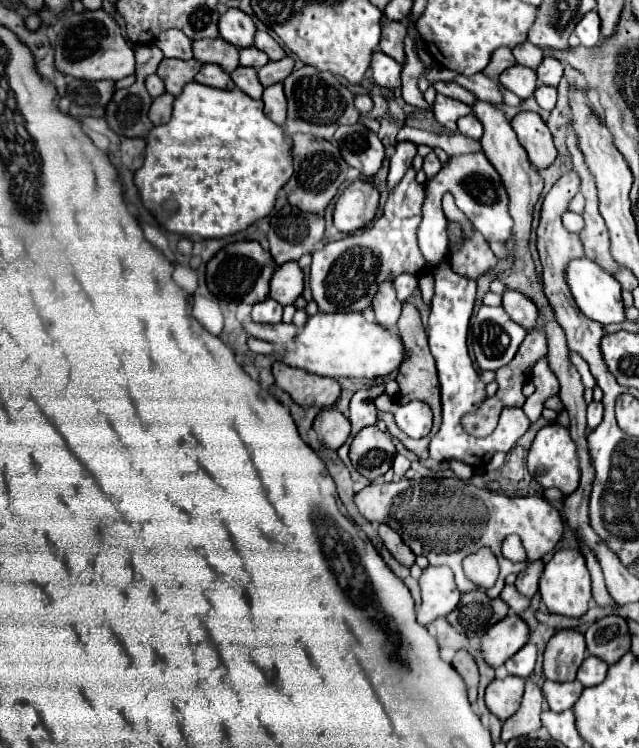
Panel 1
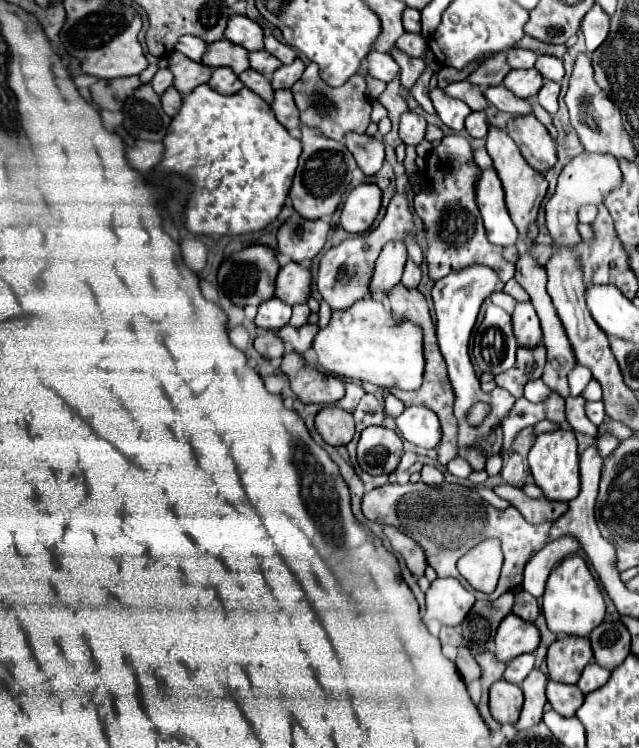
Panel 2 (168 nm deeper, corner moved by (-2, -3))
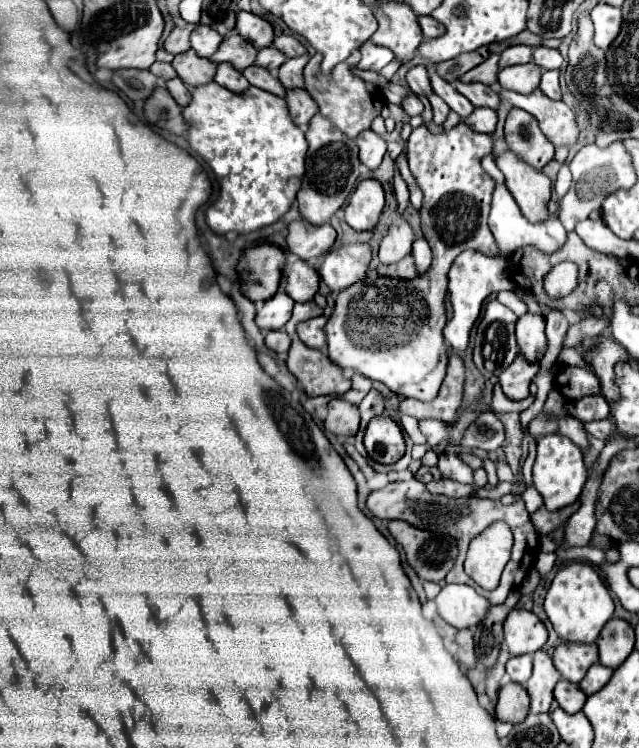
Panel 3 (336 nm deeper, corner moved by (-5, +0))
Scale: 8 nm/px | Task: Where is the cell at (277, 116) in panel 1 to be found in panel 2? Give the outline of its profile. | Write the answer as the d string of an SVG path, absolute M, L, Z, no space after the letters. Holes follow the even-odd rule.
M278 90L278 92L276 92L276 98L274 98L274 102L272 102L272 110L274 110L278 122L280 122L282 126L286 126L288 130L300 126L300 112L298 112L298 108L296 108L292 90Z

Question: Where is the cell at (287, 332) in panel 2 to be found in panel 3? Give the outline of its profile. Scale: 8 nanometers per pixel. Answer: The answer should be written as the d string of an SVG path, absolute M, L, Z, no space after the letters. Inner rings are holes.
M323 315L317 319L307 319L307 321L299 323L297 325L299 339L311 349L323 349L325 347L325 331L323 331L325 323L327 323L327 317L323 317Z

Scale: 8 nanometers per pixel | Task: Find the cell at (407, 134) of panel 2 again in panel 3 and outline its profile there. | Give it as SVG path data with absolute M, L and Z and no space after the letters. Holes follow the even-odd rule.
M415 95L405 97L403 103L401 103L401 107L403 107L403 111L405 111L409 117L417 117L417 115L423 113L423 103L421 103Z

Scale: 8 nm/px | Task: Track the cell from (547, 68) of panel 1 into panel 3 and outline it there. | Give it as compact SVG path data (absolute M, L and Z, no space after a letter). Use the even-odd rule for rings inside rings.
M537 47L535 53L533 53L533 61L535 61L541 69L549 71L549 69L559 69L561 63L563 63L563 57L561 57L561 53L559 53L557 49Z

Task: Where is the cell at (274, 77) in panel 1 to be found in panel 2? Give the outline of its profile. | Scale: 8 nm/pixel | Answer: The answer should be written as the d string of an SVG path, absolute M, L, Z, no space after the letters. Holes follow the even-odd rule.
M296 58L296 60L294 60L292 64L288 64L288 66L278 68L278 70L272 74L272 88L274 88L274 90L292 88L292 86L300 80L304 68L306 68L306 66L304 66L304 62L302 62L300 58Z

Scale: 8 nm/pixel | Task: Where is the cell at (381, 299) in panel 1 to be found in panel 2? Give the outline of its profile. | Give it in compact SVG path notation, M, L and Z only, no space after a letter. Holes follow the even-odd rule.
M388 242L374 266L374 274L372 274L372 282L370 282L370 290L386 290L392 288L394 284L400 282L402 272L404 272L404 264L408 260L406 254L406 246L402 242Z

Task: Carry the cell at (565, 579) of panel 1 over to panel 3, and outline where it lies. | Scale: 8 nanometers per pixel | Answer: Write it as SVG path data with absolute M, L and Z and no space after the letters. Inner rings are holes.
M571 561L561 567L553 577L545 597L545 613L553 623L553 629L561 639L575 643L593 643L603 625L613 617L613 609L615 607L609 589L603 585L597 571L585 561Z

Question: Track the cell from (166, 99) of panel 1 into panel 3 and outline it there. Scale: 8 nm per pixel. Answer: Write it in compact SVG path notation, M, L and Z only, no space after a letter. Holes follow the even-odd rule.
M179 77L167 81L167 89L171 93L171 97L177 101L177 105L183 109L189 101L191 101L191 89L183 85L183 81Z

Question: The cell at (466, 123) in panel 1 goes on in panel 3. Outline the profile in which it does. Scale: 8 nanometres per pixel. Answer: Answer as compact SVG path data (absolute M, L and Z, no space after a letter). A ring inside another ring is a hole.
M475 109L465 123L477 133L493 133L497 125L497 113L493 109Z

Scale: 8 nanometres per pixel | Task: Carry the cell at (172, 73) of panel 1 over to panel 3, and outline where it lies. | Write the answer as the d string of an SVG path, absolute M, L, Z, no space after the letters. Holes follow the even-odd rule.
M189 49L181 55L175 55L173 67L175 67L179 79L187 87L197 87L197 85L211 83L213 77L215 77L215 63L211 63L209 59L199 57L193 49Z

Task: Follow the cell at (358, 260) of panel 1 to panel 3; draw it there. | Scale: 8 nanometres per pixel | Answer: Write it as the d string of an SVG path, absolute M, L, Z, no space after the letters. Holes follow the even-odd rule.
M369 243L341 245L325 255L319 267L319 275L331 293L339 293L341 289L347 289L347 285L353 285L367 277L371 255L373 251Z

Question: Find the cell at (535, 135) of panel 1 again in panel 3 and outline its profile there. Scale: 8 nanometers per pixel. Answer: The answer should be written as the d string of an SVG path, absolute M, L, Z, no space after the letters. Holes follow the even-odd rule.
M523 109L509 111L505 121L505 139L509 149L535 169L543 169L555 155L555 147L539 129L537 119Z

